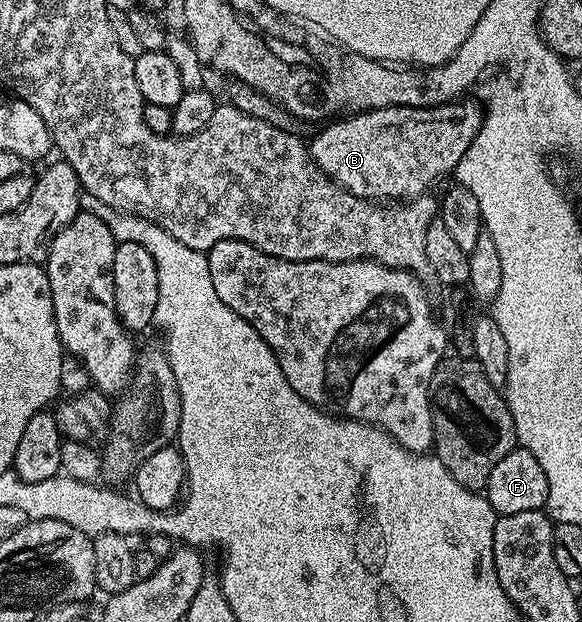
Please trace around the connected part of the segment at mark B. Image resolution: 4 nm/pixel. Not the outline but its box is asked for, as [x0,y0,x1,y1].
[310,100,484,204]

